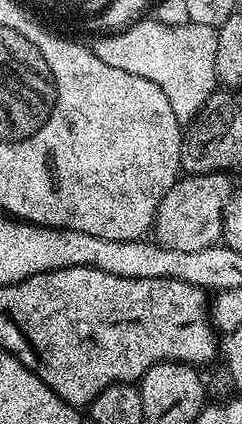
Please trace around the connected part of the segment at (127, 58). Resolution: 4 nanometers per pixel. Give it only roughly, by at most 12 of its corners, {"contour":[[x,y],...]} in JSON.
{"contour":[[139,19],[94,53],[189,123],[216,92],[215,30]]}

